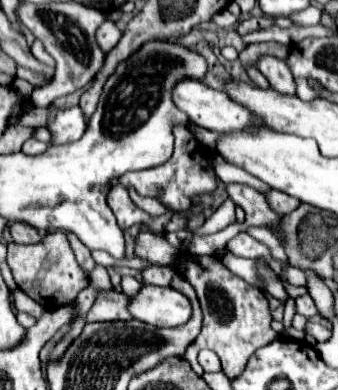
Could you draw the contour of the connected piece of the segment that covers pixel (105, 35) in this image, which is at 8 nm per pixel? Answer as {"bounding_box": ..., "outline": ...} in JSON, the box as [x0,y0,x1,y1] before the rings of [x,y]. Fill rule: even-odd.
{"bounding_box":[98,21,122,53],"outline":[[[106,21],[98,29],[98,45],[104,49],[104,53],[108,53],[110,49],[114,49],[120,39],[122,39],[122,31],[112,21]]]}

